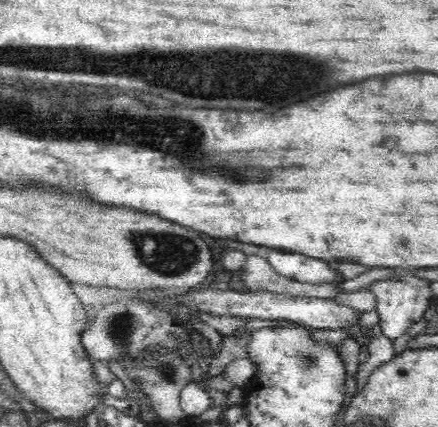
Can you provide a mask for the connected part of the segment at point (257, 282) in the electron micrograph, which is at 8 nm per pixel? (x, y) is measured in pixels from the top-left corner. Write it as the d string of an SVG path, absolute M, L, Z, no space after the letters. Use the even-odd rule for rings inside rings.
M249 256L243 267L242 281L251 292L267 290L273 293L313 298L335 298L342 293L344 279L329 279L309 283L281 275L266 258Z

